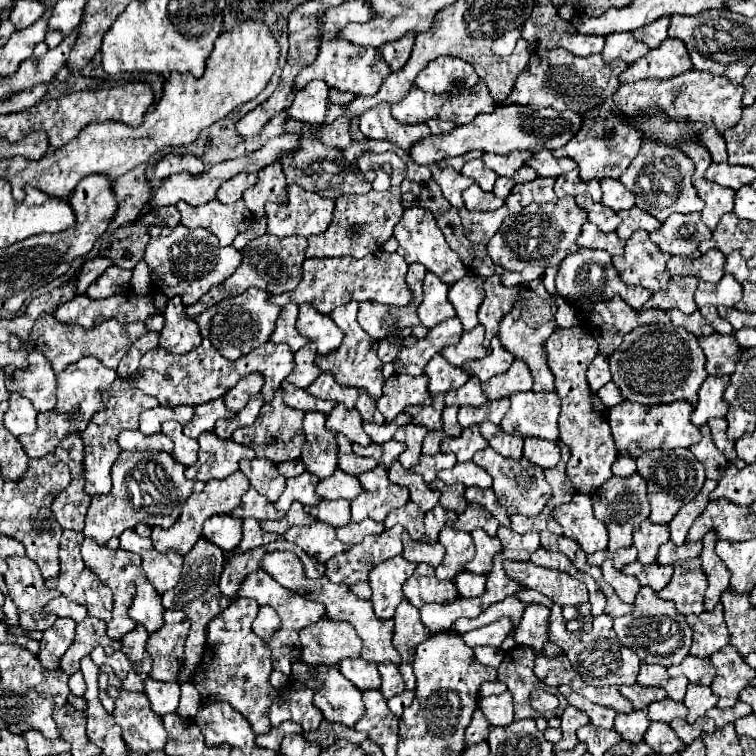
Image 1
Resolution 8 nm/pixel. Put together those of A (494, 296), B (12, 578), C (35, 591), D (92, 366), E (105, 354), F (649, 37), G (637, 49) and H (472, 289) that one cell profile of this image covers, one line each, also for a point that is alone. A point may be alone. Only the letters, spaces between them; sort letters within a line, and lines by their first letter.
A
B C
D
E
F
G
H

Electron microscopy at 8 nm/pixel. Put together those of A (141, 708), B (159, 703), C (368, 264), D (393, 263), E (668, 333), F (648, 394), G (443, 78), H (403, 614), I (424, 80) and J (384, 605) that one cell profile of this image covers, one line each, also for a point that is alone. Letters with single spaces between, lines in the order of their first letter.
A
B
C D
E F
G I
H
J

